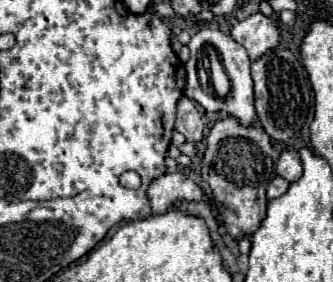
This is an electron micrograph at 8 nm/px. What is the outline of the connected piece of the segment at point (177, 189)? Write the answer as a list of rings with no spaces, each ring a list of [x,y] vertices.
[[[180,171],[166,173],[162,177],[152,179],[146,195],[150,201],[152,213],[164,213],[170,205],[182,199],[208,199],[210,201],[210,195],[202,187],[198,187],[192,179],[182,175]]]

